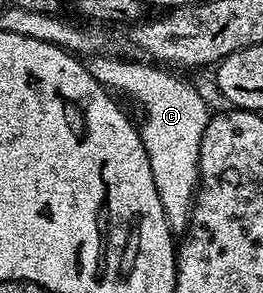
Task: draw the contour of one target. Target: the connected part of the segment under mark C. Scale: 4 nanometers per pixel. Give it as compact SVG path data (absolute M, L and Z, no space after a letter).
M94 56L86 62L88 72L92 72L92 76L100 85L111 88L119 95L127 94L142 109L142 122L140 118L142 143L148 152L148 164L152 168L152 180L156 183L156 192L160 192L160 204L164 204L164 216L168 220L171 231L185 231L190 221L190 208L194 191L198 188L200 140L204 136L204 128L210 123L211 107L206 107L206 102L202 99L201 92L192 83L185 82L182 78L177 78L174 75L177 73L171 72L161 65L151 64L146 60L129 62L126 58L102 57Z

